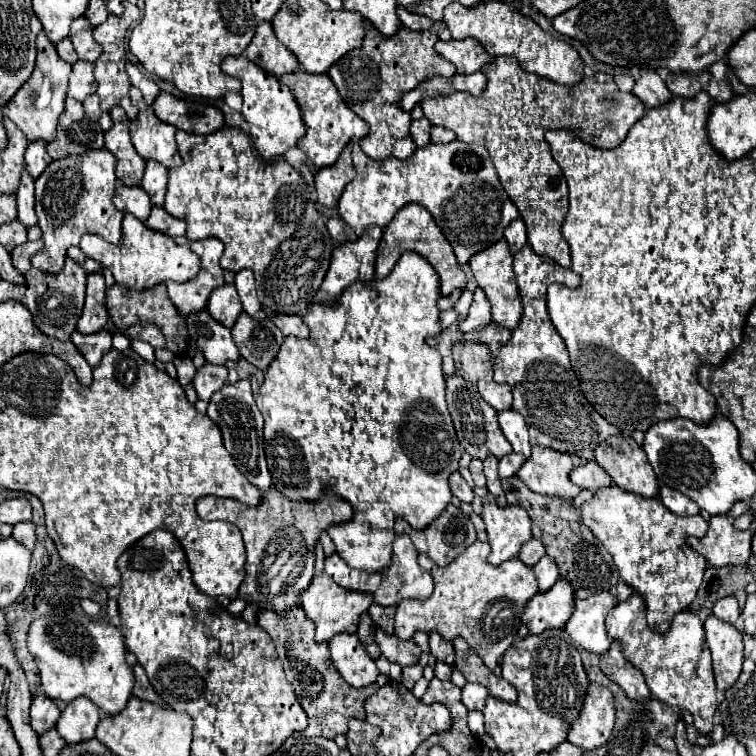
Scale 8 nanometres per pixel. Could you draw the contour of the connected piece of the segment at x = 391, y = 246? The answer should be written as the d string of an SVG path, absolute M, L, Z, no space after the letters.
M407 204L403 206L395 218L385 226L383 230L383 238L377 250L377 266L375 266L375 278L385 278L393 264L401 258L401 254L405 250L413 250L417 254L421 254L423 258L429 260L429 264L435 268L435 272L439 274L439 284L441 284L441 296L449 296L453 290L463 290L465 288L465 272L461 270L461 266L457 264L457 258L453 254L451 244L447 242L447 238L443 236L441 228L435 224L433 216L429 214L427 208L423 208L421 204Z

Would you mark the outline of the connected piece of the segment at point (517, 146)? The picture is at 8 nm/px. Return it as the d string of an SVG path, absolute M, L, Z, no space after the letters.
M495 56L481 71L487 73L487 87L481 96L471 96L469 92L427 96L421 102L423 114L433 126L453 130L461 142L475 142L489 150L505 192L525 220L531 248L539 256L547 256L559 266L569 268L569 246L561 234L561 222L569 206L567 184L549 146L541 146L545 142L543 134L549 128L591 130L591 146L609 150L625 140L629 128L645 114L645 108L637 96L621 92L613 76L603 76L603 72L583 78L575 86L561 86L525 72L513 56Z

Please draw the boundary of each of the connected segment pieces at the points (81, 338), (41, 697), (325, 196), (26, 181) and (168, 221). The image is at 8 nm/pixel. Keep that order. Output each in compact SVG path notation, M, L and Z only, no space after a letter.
M75 330L71 334L71 342L77 344L77 350L85 356L91 368L95 368L103 358L103 354L111 350L111 334L107 330L101 330L95 334L81 334Z
M37 694L33 696L31 702L31 728L39 734L45 732L47 728L53 728L57 724L61 710L55 706L55 702L45 696L45 694Z
M353 144L345 146L343 154L339 156L339 160L333 166L321 168L315 174L317 202L327 206L327 208L335 208L337 206L345 184L349 184L355 178L355 168L351 164L351 146Z
M27 170L21 174L21 186L15 192L17 198L17 218L25 224L37 224L37 216L33 210L33 178L27 174Z
M153 206L149 218L145 220L145 224L153 230L159 230L159 232L165 232L169 236L183 236L185 234L185 220L181 218L175 218L171 216L165 208L159 208L159 206Z

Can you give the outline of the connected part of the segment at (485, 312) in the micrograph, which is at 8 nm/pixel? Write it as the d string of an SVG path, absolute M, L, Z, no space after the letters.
M481 288L475 290L473 294L473 304L469 308L469 314L463 322L459 322L461 332L471 332L477 328L485 328L491 324L491 310L489 310L489 300Z

